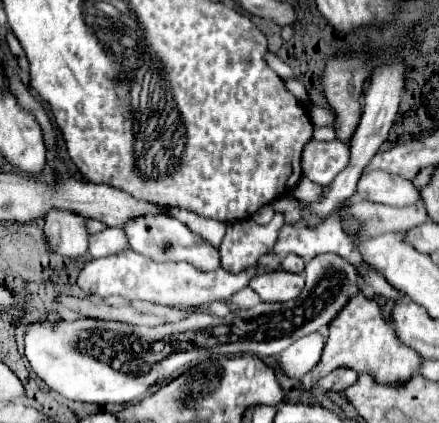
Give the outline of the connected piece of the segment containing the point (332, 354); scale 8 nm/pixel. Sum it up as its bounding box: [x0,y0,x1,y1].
[302,292,420,390]

